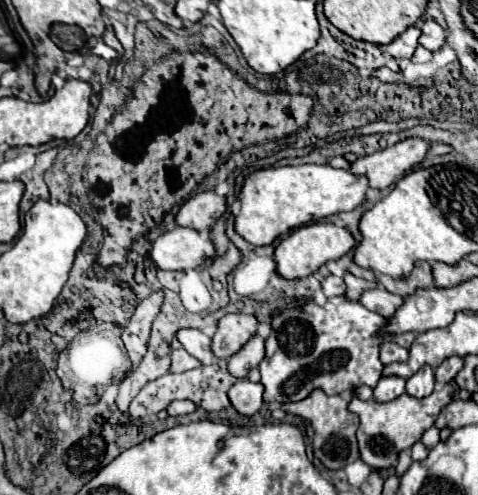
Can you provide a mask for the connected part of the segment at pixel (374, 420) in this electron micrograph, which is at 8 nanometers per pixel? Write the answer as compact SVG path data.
M444 385L444 387L436 389L432 395L422 397L422 399L416 399L416 397L404 393L388 403L378 403L374 399L362 401L354 395L348 409L354 415L358 415L358 421L360 421L358 431L356 431L360 459L374 469L386 469L386 467L394 465L398 461L398 453L412 447L422 437L422 433L434 425L438 413L450 401L452 401L452 387L450 385Z

